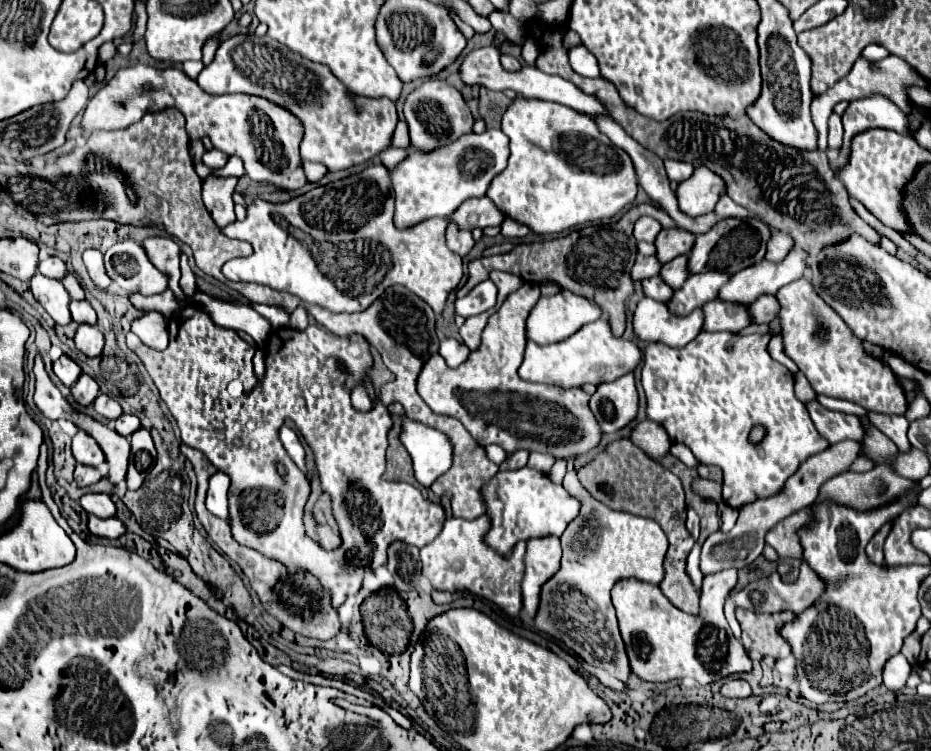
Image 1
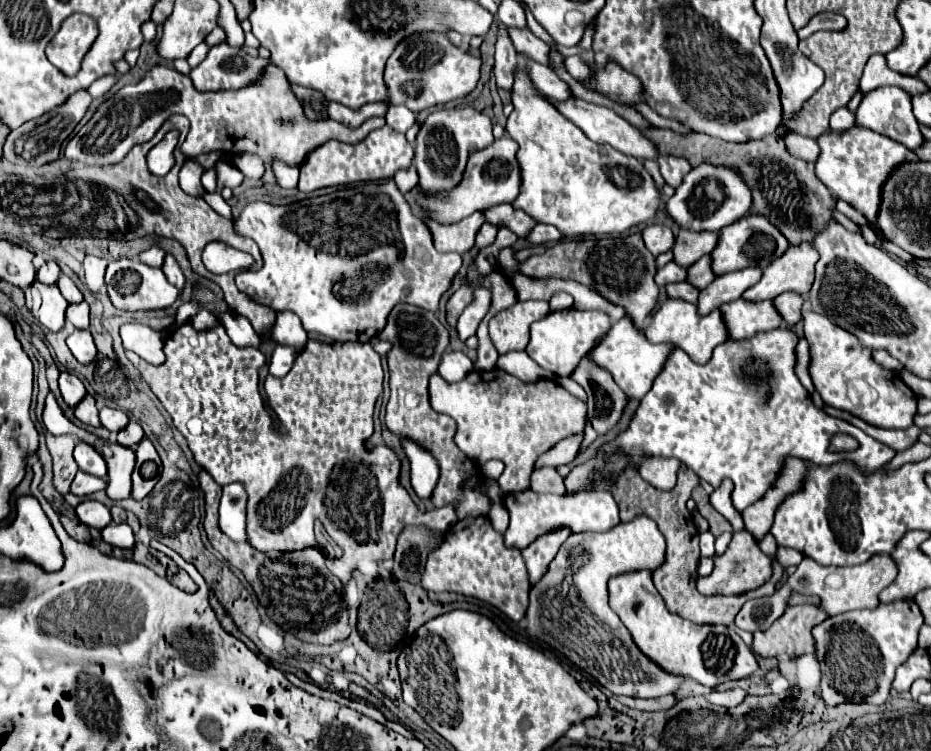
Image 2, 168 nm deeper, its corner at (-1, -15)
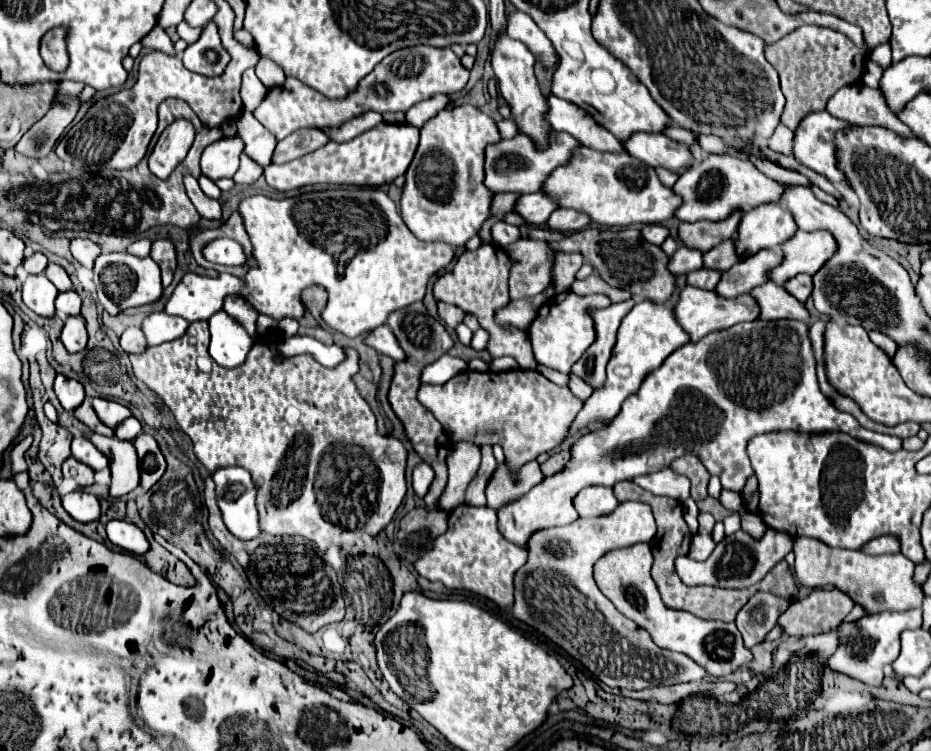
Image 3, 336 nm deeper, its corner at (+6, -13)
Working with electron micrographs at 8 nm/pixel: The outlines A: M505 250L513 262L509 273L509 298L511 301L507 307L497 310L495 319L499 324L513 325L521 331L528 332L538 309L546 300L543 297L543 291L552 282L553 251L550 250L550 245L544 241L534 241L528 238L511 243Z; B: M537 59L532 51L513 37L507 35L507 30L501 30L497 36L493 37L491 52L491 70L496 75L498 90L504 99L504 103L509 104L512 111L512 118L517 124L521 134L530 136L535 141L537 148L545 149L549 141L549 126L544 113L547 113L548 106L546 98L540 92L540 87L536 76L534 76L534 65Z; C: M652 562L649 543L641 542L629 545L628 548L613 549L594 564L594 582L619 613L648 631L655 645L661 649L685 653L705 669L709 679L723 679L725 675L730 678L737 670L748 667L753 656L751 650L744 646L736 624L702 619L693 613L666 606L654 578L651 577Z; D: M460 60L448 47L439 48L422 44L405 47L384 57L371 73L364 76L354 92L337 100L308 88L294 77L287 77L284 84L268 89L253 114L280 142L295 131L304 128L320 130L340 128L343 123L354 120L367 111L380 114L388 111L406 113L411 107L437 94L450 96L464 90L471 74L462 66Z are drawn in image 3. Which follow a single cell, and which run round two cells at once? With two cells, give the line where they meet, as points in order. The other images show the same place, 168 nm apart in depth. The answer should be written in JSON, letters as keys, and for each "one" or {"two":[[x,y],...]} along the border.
{"A":{"two":[[542,294],[538,293],[530,298],[523,297],[511,300]]},"B":"one","C":"one","D":"one"}

